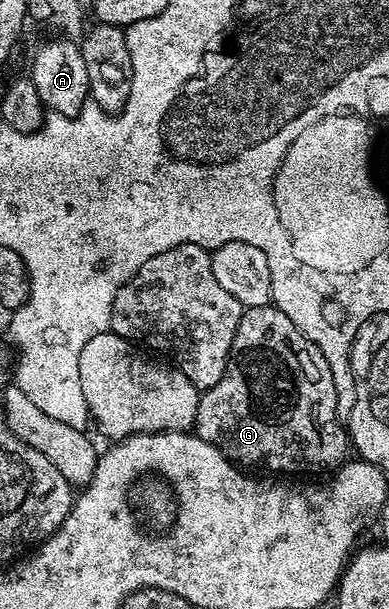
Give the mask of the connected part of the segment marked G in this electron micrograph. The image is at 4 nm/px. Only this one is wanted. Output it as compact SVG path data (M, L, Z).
M269 304L252 309L244 308L243 318L237 327L237 335L231 344L231 357L227 360L225 375L221 375L221 379L213 388L202 390L193 432L196 437L205 439L205 443L213 443L213 447L217 447L230 461L234 461L240 467L250 467L252 470L272 469L275 472L272 474L275 475L315 473L318 469L331 471L344 464L345 458L348 456L348 454L346 455L347 449L349 453L349 433L344 422L343 425L339 422L339 412L341 412L341 409L337 399L337 391L333 387L333 371L329 371L329 363L325 363L325 355L321 355L318 347L294 325L292 319L289 319L284 311L277 309L273 304Z

